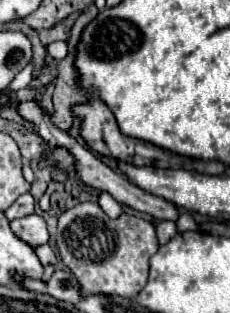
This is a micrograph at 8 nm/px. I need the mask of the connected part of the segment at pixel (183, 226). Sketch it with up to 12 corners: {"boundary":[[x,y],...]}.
{"boundary":[[190,213],[176,221],[178,231],[196,231],[198,225]]}

